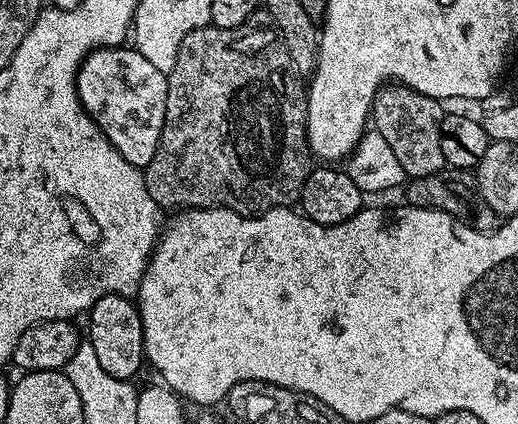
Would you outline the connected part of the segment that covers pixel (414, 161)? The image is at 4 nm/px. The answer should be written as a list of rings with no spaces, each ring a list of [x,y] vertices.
[[[402,83],[384,85],[375,95],[375,104],[371,106],[374,130],[379,131],[385,141],[389,141],[397,161],[401,161],[404,176],[420,179],[444,170],[441,153],[441,121],[445,114],[443,107],[440,100],[417,93]]]

